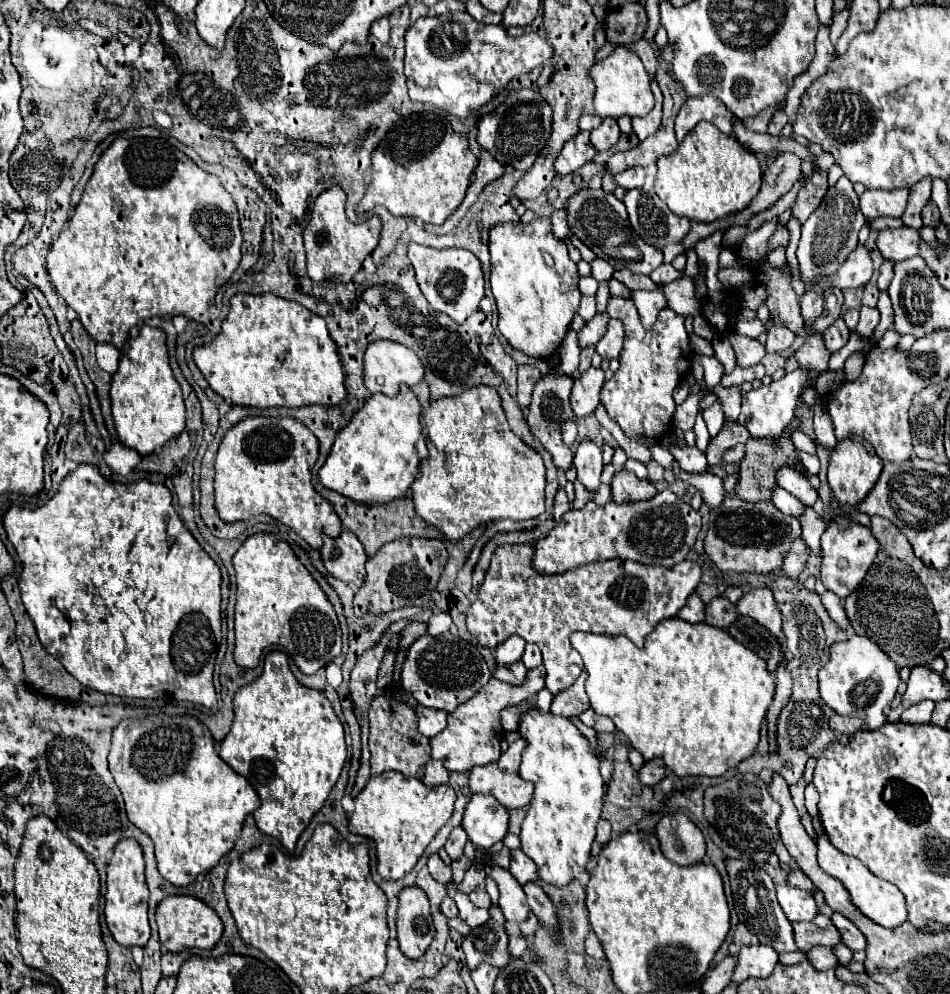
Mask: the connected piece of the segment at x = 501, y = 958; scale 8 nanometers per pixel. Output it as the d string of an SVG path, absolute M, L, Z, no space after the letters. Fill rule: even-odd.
M497 906L489 908L491 918L483 924L473 928L463 942L463 950L467 956L467 966L473 970L481 962L493 964L503 968L511 962L511 954L507 950L509 936L505 932L505 918Z

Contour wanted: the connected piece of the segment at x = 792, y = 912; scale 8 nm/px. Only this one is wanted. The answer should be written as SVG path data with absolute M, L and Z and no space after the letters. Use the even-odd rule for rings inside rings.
M789 884L777 886L777 900L779 900L785 916L791 922L811 920L819 912L819 908L817 908L815 898L813 898L811 892L795 888L795 886L789 886Z

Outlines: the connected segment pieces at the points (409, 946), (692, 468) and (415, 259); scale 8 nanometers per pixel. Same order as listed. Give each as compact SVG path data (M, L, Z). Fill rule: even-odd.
M407 886L399 894L397 940L405 956L421 958L435 936L427 894L419 886Z
M689 446L687 448L671 448L671 452L687 474L705 474L705 472L709 472L705 452L701 452L699 448L689 448Z
M409 244L407 256L417 272L417 282L427 298L427 302L437 310L451 316L455 322L465 322L473 312L479 310L479 302L485 296L485 276L481 270L481 262L469 250L463 248L447 248L435 250L421 244Z

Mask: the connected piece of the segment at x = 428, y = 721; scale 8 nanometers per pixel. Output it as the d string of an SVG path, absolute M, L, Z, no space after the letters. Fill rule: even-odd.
M419 706L417 710L419 716L419 732L427 738L433 738L447 726L447 712L445 710L435 710L435 708L423 708Z

